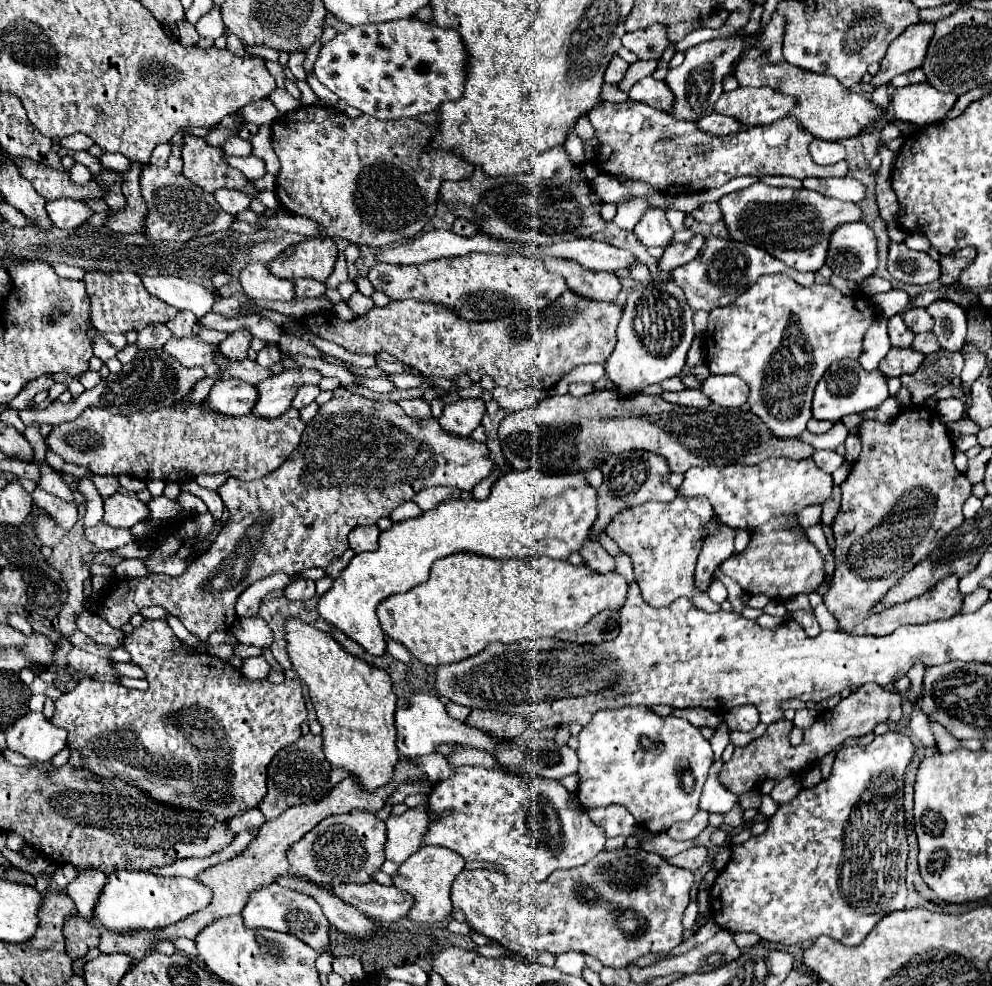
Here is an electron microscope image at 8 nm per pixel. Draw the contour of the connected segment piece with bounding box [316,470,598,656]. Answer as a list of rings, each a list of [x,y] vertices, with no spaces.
[[[510,470],[500,476],[486,500],[450,500],[442,502],[438,508],[424,512],[418,518],[394,522],[388,530],[380,532],[380,546],[374,552],[356,554],[342,574],[334,580],[332,588],[320,596],[316,610],[318,614],[342,630],[348,638],[358,642],[368,654],[384,656],[386,636],[382,634],[380,622],[376,618],[376,606],[392,594],[408,592],[410,586],[426,582],[434,560],[446,558],[458,552],[472,552],[478,556],[488,556],[496,560],[504,558],[540,558],[548,556],[552,560],[568,560],[572,552],[580,552],[588,542],[590,528],[598,518],[596,490],[590,488],[586,474],[542,474],[540,470]]]

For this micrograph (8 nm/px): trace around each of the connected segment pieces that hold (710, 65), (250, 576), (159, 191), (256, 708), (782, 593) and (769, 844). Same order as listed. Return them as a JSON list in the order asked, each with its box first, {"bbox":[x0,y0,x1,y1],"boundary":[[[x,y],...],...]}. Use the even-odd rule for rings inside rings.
[{"bbox":[666,28,746,120],"boundary":[[[738,28],[730,34],[718,36],[714,40],[702,42],[690,50],[686,50],[686,60],[678,68],[670,68],[666,76],[666,84],[676,96],[676,102],[670,110],[678,120],[698,120],[710,112],[714,112],[714,102],[722,96],[722,80],[732,74],[738,58],[744,54],[746,40],[744,32]]]},{"bbox":[98,388,496,640],"boundary":[[[334,388],[332,392],[332,398],[322,404],[316,412],[316,416],[306,424],[306,430],[302,434],[302,442],[298,446],[298,450],[294,450],[294,454],[288,456],[288,460],[278,468],[274,470],[274,474],[268,474],[266,478],[262,480],[254,480],[254,482],[244,482],[244,480],[236,480],[236,478],[228,478],[220,488],[218,488],[218,496],[222,498],[224,506],[230,510],[230,518],[226,522],[226,526],[222,528],[222,532],[218,534],[216,542],[212,544],[212,548],[208,552],[202,554],[202,558],[198,558],[198,562],[194,562],[194,566],[188,566],[186,568],[186,574],[180,574],[180,576],[168,576],[168,574],[150,574],[146,578],[122,578],[122,580],[116,580],[114,586],[112,586],[112,580],[108,582],[106,586],[106,592],[100,600],[100,606],[98,606],[98,616],[104,618],[110,626],[114,628],[122,628],[122,624],[130,622],[132,614],[138,614],[142,608],[148,608],[148,606],[162,606],[168,614],[176,616],[192,634],[196,634],[198,638],[206,640],[212,632],[216,630],[228,630],[232,628],[234,620],[236,620],[236,610],[234,610],[234,604],[236,604],[236,598],[242,594],[242,590],[246,590],[252,582],[256,580],[262,580],[266,576],[270,576],[272,572],[286,572],[286,574],[298,574],[306,568],[326,568],[332,558],[340,556],[344,550],[348,550],[348,534],[352,528],[356,526],[370,526],[370,524],[376,524],[380,518],[384,516],[390,516],[390,512],[400,506],[402,502],[408,502],[412,500],[412,496],[418,492],[418,490],[424,490],[428,486],[452,486],[452,488],[458,488],[458,490],[466,490],[466,492],[472,492],[472,488],[488,478],[492,472],[496,470],[496,464],[492,462],[490,458],[490,450],[486,444],[482,442],[476,442],[472,438],[458,438],[458,436],[450,436],[446,434],[444,430],[440,430],[440,424],[436,422],[436,418],[428,418],[424,422],[420,420],[412,420],[408,418],[402,408],[394,402],[376,402],[376,400],[368,400],[364,396],[356,396],[344,388]]]},{"bbox":[140,164,236,242],"boundary":[[[146,164],[140,174],[140,190],[148,208],[146,230],[142,234],[150,240],[186,242],[196,236],[206,236],[218,230],[226,230],[236,220],[232,214],[226,214],[218,206],[212,194],[206,194],[206,190],[194,186],[184,174],[174,174],[170,168],[158,168]]]},{"bbox":[50,620,308,822],"boundary":[[[146,620],[140,628],[134,628],[134,632],[128,634],[124,648],[132,654],[132,662],[138,664],[146,672],[146,680],[150,682],[150,688],[146,692],[140,692],[140,690],[132,690],[132,688],[118,684],[80,680],[74,690],[62,694],[54,702],[54,716],[50,718],[50,722],[68,732],[68,748],[70,748],[68,764],[70,766],[86,766],[86,770],[90,770],[92,774],[98,774],[100,778],[124,778],[124,782],[138,786],[142,792],[146,792],[148,798],[154,798],[154,802],[162,802],[176,810],[194,810],[198,814],[208,812],[208,814],[214,814],[214,818],[222,818],[222,822],[230,822],[234,816],[250,808],[256,808],[262,802],[262,798],[266,796],[266,768],[270,760],[280,748],[296,742],[302,736],[300,726],[308,718],[308,710],[306,710],[304,696],[302,696],[302,686],[298,680],[284,680],[282,684],[272,684],[268,680],[252,682],[252,680],[246,680],[234,666],[230,666],[228,662],[222,662],[220,658],[212,658],[210,654],[200,654],[196,650],[192,654],[176,654],[174,650],[178,646],[182,646],[182,642],[176,638],[176,634],[166,624],[166,620]]]},{"bbox":[720,516,824,602],"boundary":[[[796,516],[772,518],[752,532],[748,548],[738,556],[728,558],[720,570],[736,580],[748,594],[766,594],[776,602],[784,602],[796,594],[810,594],[824,580],[822,556],[802,532],[804,530],[798,526]]]},{"bbox":[710,732,914,946],"boundary":[[[888,732],[884,736],[876,736],[874,742],[870,746],[852,746],[852,748],[842,748],[836,754],[834,766],[832,766],[832,774],[828,780],[820,782],[814,788],[806,788],[800,790],[798,796],[780,806],[778,812],[768,820],[768,830],[760,836],[752,836],[750,840],[746,840],[744,844],[734,844],[732,846],[732,858],[726,864],[726,868],[716,876],[712,888],[710,888],[710,912],[714,922],[728,930],[728,932],[754,932],[758,934],[762,940],[768,942],[780,942],[780,944],[796,944],[796,942],[804,942],[804,940],[816,940],[818,936],[830,936],[846,946],[858,946],[868,934],[870,930],[888,914],[896,912],[896,910],[904,910],[906,908],[906,884],[904,884],[904,876],[906,876],[906,854],[908,854],[908,844],[906,844],[906,828],[904,828],[904,808],[902,808],[902,786],[904,786],[904,770],[910,762],[914,754],[914,746],[910,742],[908,736],[898,734],[898,732]],[[850,822],[850,854],[848,854],[848,842],[846,842],[846,828]]]}]

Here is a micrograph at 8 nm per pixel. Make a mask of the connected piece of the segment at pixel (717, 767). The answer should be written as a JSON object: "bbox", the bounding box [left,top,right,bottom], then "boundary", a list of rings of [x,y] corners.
{"bbox":[700,759,738,814],"boundary":[[[721,759],[715,761],[710,767],[708,780],[700,798],[700,808],[706,812],[722,812],[726,814],[728,810],[732,810],[738,804],[738,796],[732,794],[730,790],[726,790],[718,780],[716,774],[722,769],[723,762]]]}

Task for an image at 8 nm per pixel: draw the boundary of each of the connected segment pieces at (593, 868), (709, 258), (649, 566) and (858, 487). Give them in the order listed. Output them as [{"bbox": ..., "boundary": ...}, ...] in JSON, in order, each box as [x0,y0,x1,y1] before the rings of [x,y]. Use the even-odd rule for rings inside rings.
[{"bbox":[452,848,694,968],"boundary":[[[642,848],[604,850],[588,864],[572,870],[556,870],[540,884],[512,880],[502,872],[492,870],[462,870],[452,884],[454,910],[466,914],[470,930],[488,936],[514,954],[534,956],[538,952],[564,954],[582,952],[598,958],[604,966],[622,968],[646,954],[668,954],[684,938],[682,914],[690,902],[694,874],[690,870],[668,864],[662,856],[644,852]]]},{"bbox":[672,238,814,312],"boundary":[[[708,238],[702,246],[702,252],[692,262],[672,270],[672,278],[684,290],[692,310],[710,312],[716,306],[728,306],[730,302],[734,302],[760,276],[778,274],[778,272],[788,274],[792,280],[796,280],[802,286],[814,284],[814,272],[798,272],[798,270],[782,264],[778,258],[772,258],[772,254],[768,254],[766,250],[760,250],[760,248],[744,244],[744,242],[730,240],[730,238]]]},{"bbox":[606,496,714,606],"boundary":[[[676,496],[672,502],[646,502],[630,510],[618,512],[606,534],[620,546],[622,552],[630,554],[634,564],[636,582],[642,596],[650,606],[668,606],[676,598],[694,598],[700,590],[694,584],[694,568],[702,550],[706,524],[714,518],[714,508],[706,498],[682,498]]]},{"bbox":[824,408,972,636],"boundary":[[[918,408],[904,410],[884,424],[876,420],[864,420],[858,428],[858,434],[862,438],[862,452],[860,458],[852,464],[848,478],[840,486],[842,504],[832,524],[832,534],[836,542],[836,574],[830,592],[824,596],[826,606],[838,618],[840,628],[850,634],[886,636],[902,624],[928,624],[934,620],[956,616],[958,612],[962,612],[964,602],[956,576],[946,576],[934,586],[934,590],[926,592],[920,598],[914,598],[900,606],[892,606],[882,614],[874,614],[874,606],[882,600],[888,588],[912,568],[912,562],[920,562],[922,558],[926,558],[934,550],[938,540],[942,540],[950,530],[964,522],[962,504],[970,496],[972,484],[954,466],[954,448],[946,426],[930,408]],[[882,524],[884,534],[878,534],[878,526]]]}]

